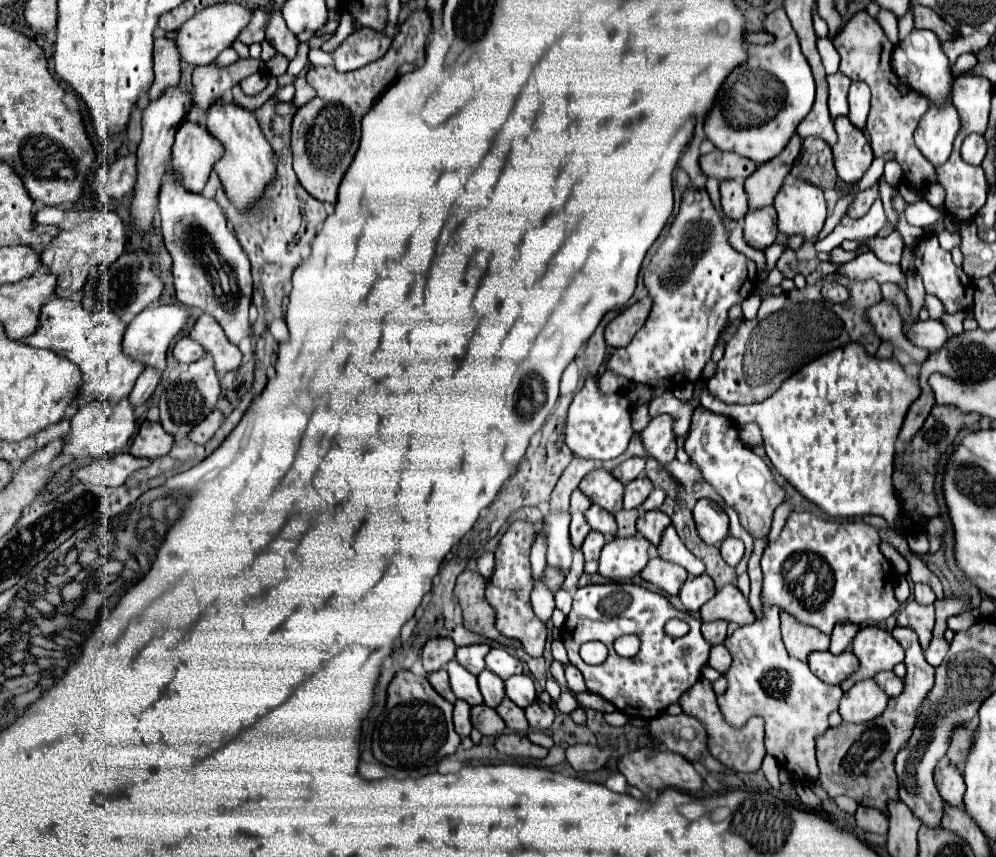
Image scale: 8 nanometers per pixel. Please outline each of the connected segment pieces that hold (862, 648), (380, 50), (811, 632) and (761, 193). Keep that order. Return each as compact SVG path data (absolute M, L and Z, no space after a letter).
M879 626L861 628L853 640L853 652L859 658L861 666L841 684L843 692L847 692L855 682L873 678L877 672L891 670L895 664L903 662L901 644L891 636L891 632Z
M357 28L335 50L333 60L339 72L357 70L373 60L379 60L391 46L391 38L371 28Z
M781 612L781 634L789 656L805 662L811 650L827 650L829 636L813 626L801 624L795 616Z
M793 134L785 150L775 156L773 160L767 160L761 164L747 180L745 180L745 192L749 196L749 208L763 208L773 204L775 194L779 192L785 176L789 174L789 168L793 166L795 158L801 152L801 136Z

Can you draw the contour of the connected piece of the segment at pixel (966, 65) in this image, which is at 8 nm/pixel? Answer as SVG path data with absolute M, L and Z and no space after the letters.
M961 54L959 58L957 58L957 62L953 64L953 72L955 74L961 74L961 72L967 72L967 70L971 70L977 64L977 58L975 54Z

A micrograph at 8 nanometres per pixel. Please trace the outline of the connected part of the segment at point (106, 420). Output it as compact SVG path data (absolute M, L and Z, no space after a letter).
M121 398L117 404L111 404L111 406L105 400L87 402L71 418L71 430L65 436L63 454L71 454L75 458L85 458L85 456L97 458L105 454L115 454L127 446L135 428L137 428L137 416L129 398Z

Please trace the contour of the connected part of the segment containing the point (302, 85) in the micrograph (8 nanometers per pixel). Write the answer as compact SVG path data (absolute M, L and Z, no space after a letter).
M297 78L295 80L295 98L293 98L293 104L299 108L299 106L303 106L313 96L315 96L315 92L309 88L305 78Z

